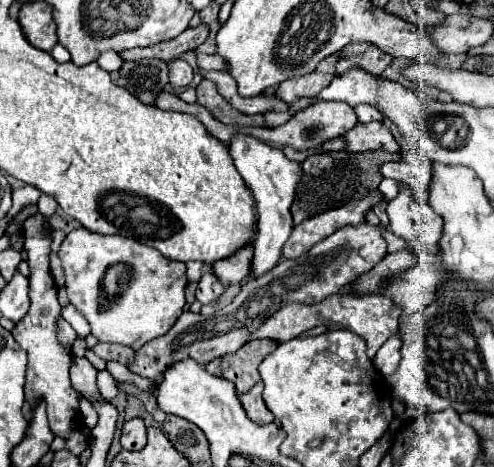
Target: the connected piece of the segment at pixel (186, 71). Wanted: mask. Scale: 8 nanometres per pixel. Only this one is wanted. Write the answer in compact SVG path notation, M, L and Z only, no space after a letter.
M180 58L172 60L168 64L168 78L170 78L170 84L174 88L178 88L178 86L186 88L192 82L192 66Z

